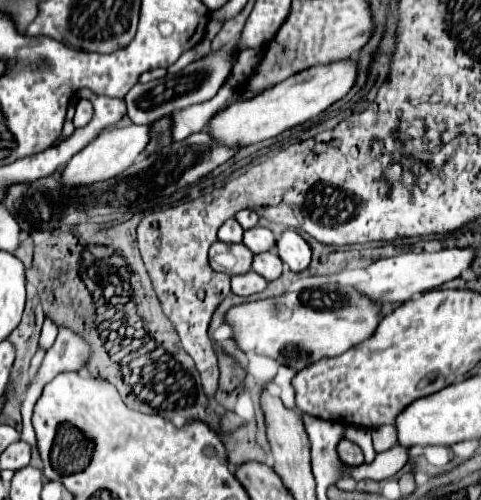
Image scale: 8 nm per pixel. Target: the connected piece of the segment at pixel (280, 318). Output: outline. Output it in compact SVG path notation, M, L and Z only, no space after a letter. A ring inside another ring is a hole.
M335 282L299 294L291 292L277 298L247 302L227 312L227 324L235 328L235 342L243 352L255 350L297 372L323 358L335 358L371 338L381 320L381 304L371 302L353 286Z

